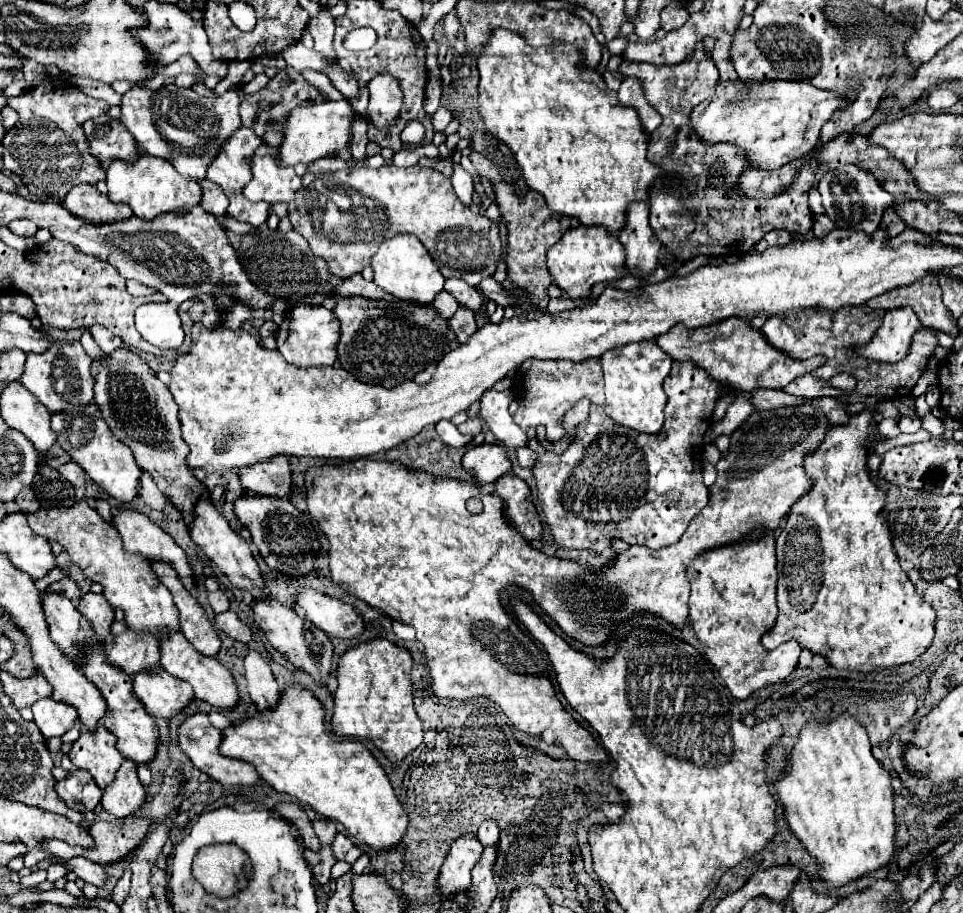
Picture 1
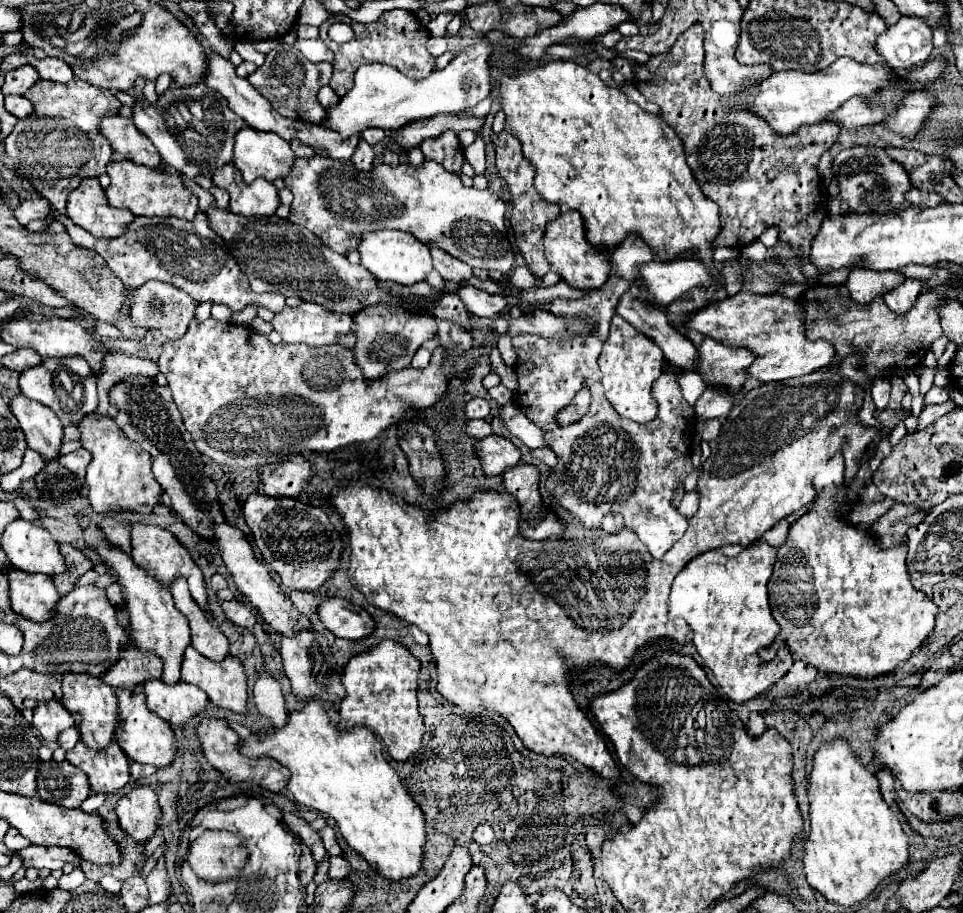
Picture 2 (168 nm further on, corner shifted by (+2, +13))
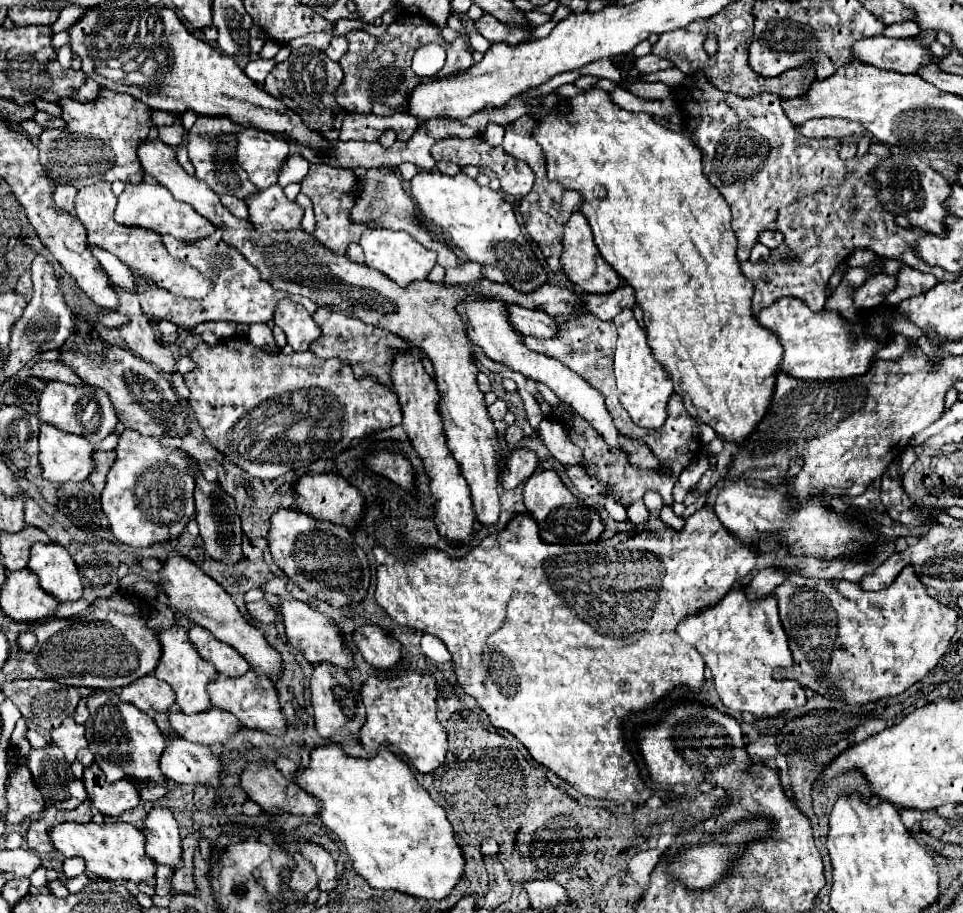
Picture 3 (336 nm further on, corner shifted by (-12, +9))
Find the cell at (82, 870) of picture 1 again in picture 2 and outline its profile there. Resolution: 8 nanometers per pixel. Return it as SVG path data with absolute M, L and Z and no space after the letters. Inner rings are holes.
M29 846L19 852L23 856L25 868L49 868L49 870L61 870L67 862L73 866L81 864L81 858L69 850L69 848L49 848L49 846Z

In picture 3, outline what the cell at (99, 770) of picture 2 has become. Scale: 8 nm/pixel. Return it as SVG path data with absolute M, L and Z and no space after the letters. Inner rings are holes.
M97 764L85 768L83 784L89 798L93 800L93 808L97 808L103 816L119 816L127 810L133 810L141 802L135 784L127 780L119 780L119 784L109 784L103 772L99 772Z

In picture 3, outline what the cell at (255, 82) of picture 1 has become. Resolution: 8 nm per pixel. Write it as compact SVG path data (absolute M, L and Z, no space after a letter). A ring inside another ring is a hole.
M253 60L253 62L247 64L245 74L247 74L251 80L255 80L257 84L263 84L265 78L267 78L267 74L275 68L275 64L277 64L275 60Z

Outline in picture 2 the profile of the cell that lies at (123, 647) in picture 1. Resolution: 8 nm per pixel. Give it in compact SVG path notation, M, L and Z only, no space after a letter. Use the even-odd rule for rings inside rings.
M135 642L121 648L119 660L105 672L105 682L113 688L133 688L145 680L161 676L163 662L153 652L143 652Z

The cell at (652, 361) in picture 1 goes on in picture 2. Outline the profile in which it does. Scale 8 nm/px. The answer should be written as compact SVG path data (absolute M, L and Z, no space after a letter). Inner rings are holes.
M619 314L613 316L609 338L605 340L603 352L599 356L599 368L603 374L605 398L623 418L635 422L651 422L657 416L657 400L651 396L651 386L661 374L663 360L665 356L661 348L649 336L633 328Z

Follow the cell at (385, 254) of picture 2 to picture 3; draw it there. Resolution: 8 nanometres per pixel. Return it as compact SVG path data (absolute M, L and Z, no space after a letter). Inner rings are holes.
M365 230L359 240L363 252L365 252L365 264L369 268L379 270L393 282L407 286L415 280L427 278L429 270L437 262L437 254L433 250L427 250L419 242L415 242L407 232L395 232L395 230Z

